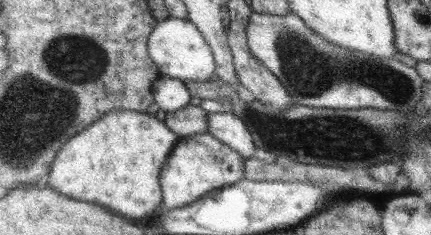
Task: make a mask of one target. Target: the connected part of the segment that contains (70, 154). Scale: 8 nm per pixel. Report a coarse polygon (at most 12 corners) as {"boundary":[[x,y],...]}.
{"boundary":[[108,112],[58,150],[47,184],[128,218],[163,200],[179,137]]}

